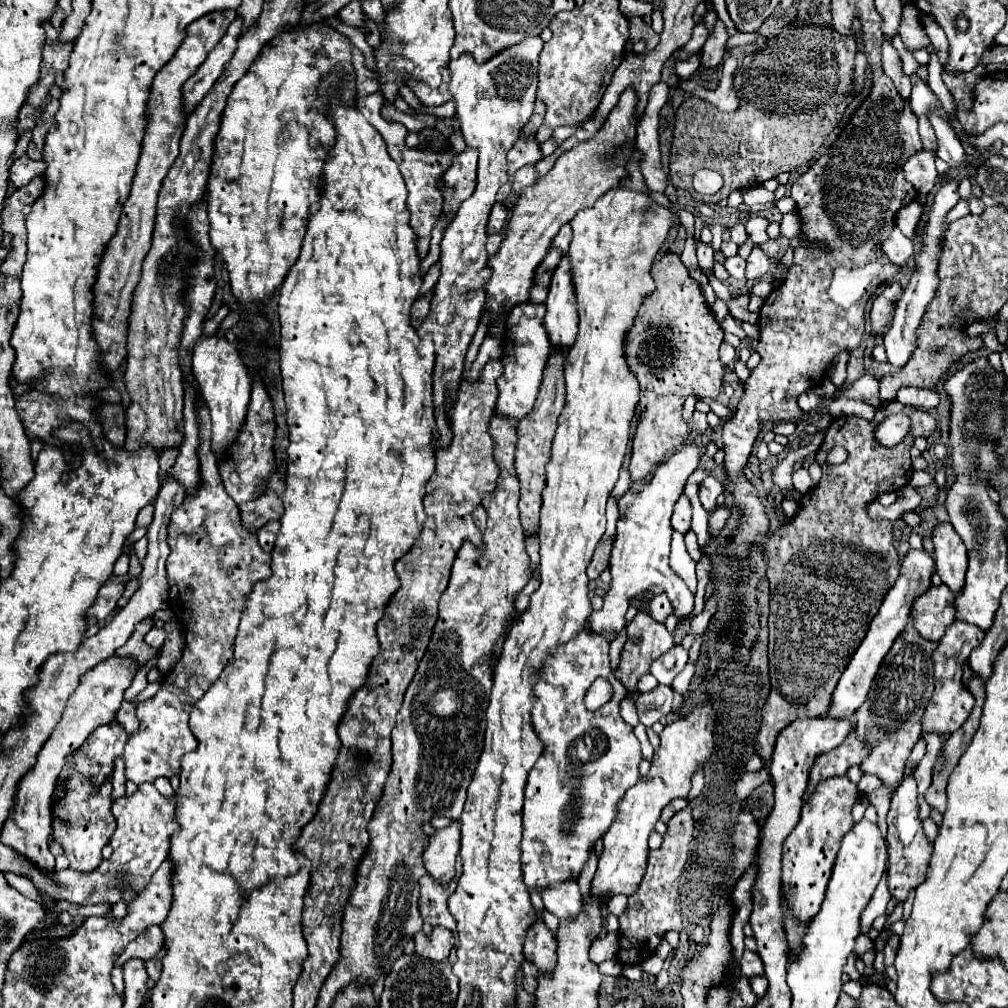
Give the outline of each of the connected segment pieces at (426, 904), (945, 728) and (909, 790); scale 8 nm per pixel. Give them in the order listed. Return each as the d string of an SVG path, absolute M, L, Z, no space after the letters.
M431 875L421 877L421 897L419 897L419 913L423 921L429 925L443 925L455 929L455 919L447 909L447 899L455 891L455 881L437 883Z
M955 621L945 635L939 641L939 647L933 653L933 663L935 663L935 691L931 701L925 707L923 719L921 719L921 737L925 733L937 733L937 735L951 735L955 733L969 717L971 709L973 709L973 695L969 693L969 689L963 685L963 663L969 659L969 653L981 643L983 633L979 627L973 627L969 623L963 621Z
M913 775L905 777L903 783L897 787L897 793L891 799L891 809L887 815L887 843L889 843L889 861L887 861L887 887L897 903L903 903L911 889L919 887L925 881L925 873L929 867L933 843L925 837L923 825L919 819L919 805L917 805L917 783Z

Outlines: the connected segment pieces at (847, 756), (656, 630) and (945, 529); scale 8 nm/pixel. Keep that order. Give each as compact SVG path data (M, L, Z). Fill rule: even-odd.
M851 731L847 735L847 739L835 747L833 751L827 751L827 753L821 753L813 767L811 767L811 777L809 777L809 785L807 785L807 791L805 791L805 797L809 797L809 791L813 791L813 787L825 779L825 777L833 777L833 775L845 775L847 769L851 765L859 765L867 755L869 755L871 747L867 743L863 743L855 731Z
M639 611L627 627L627 643L621 653L621 665L615 673L617 679L621 679L629 691L635 691L637 679L643 673L649 673L651 661L669 651L673 645L673 635L667 627L653 621L649 613Z
M939 523L933 531L935 543L935 569L941 581L959 595L965 585L965 571L967 571L967 551L961 543L959 535L953 531L951 523Z

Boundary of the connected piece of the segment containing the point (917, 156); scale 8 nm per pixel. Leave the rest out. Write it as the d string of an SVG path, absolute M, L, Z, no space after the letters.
M931 151L913 153L903 165L903 175L917 189L919 195L929 195L939 175L935 169L935 153Z

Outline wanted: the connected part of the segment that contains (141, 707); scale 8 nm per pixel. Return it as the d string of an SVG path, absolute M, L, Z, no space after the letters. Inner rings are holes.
M195 399L195 417L199 425L199 445L197 445L197 457L199 457L199 489L187 489L185 501L173 511L171 525L169 525L169 547L171 555L167 559L167 581L169 581L169 599L171 609L175 615L181 615L185 623L189 619L195 619L191 627L185 631L185 649L177 665L165 675L163 687L155 693L155 697L137 703L137 719L139 719L139 731L129 737L129 743L125 745L125 777L127 781L133 781L135 785L141 783L153 783L157 777L173 777L179 771L181 759L185 753L195 751L197 739L193 737L189 729L189 713L191 707L207 693L207 689L217 681L223 667L229 665L233 659L233 643L237 635L237 625L241 619L241 611L245 609L245 601L253 589L253 585L261 579L267 579L271 575L271 555L265 553L255 535L249 535L241 527L239 511L225 495L219 469L217 469L217 457L211 451L211 417L205 405L197 403Z

